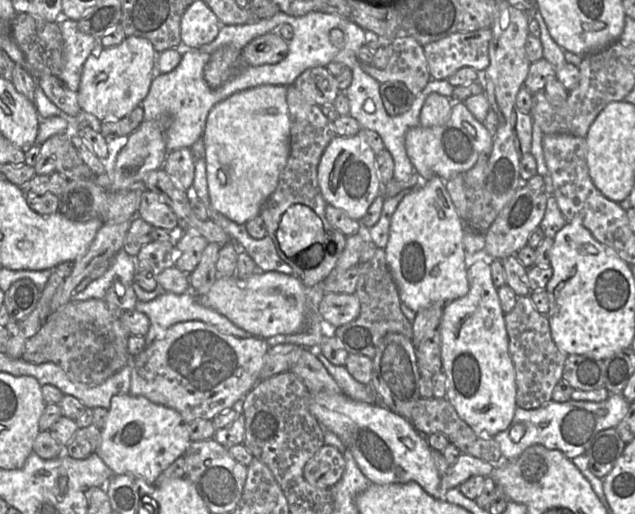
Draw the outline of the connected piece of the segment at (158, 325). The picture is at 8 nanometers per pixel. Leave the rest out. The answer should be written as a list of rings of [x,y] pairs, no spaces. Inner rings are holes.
[[[188,290],[183,294],[166,292],[147,302],[137,299],[135,309],[146,314],[150,320],[150,327],[145,335],[146,347],[150,346],[154,341],[162,339],[171,326],[184,321],[203,321],[207,324],[215,326],[225,334],[233,335],[239,338],[249,338],[253,336],[246,330],[236,326],[224,315],[209,307],[203,306],[191,290]]]

